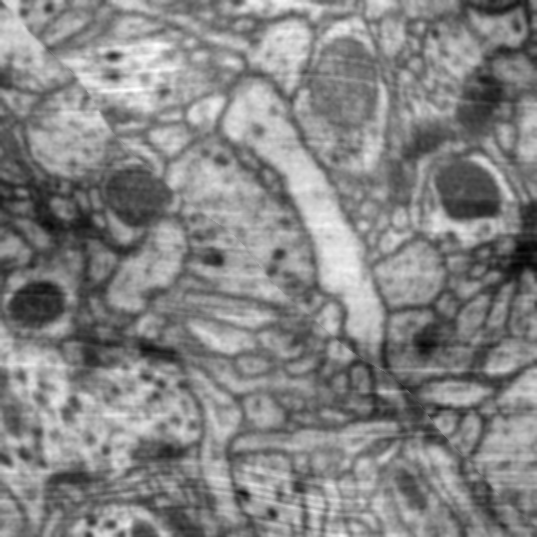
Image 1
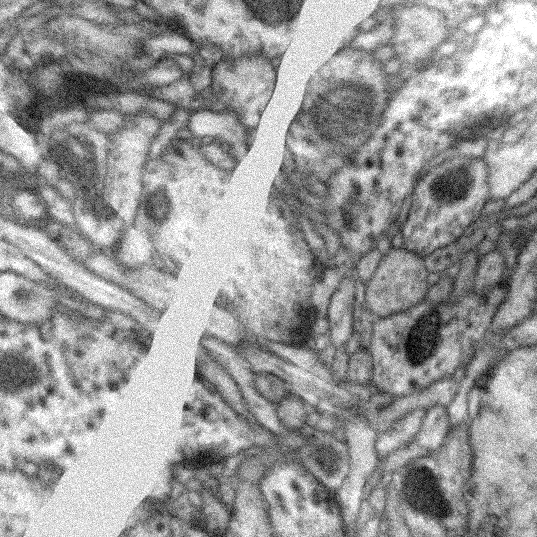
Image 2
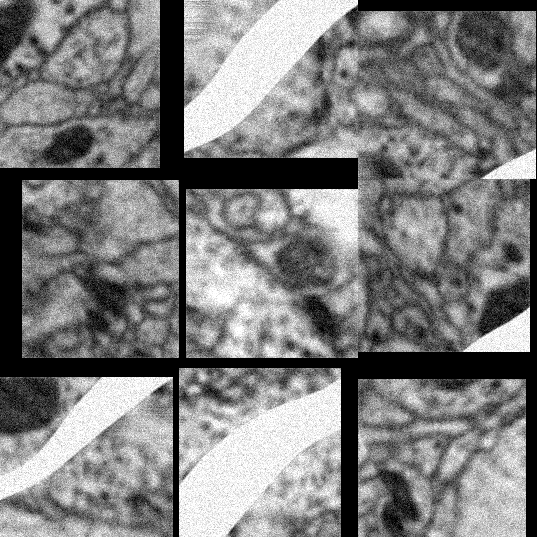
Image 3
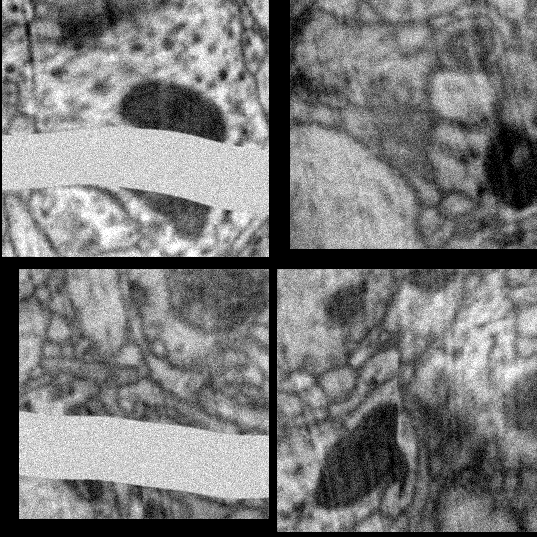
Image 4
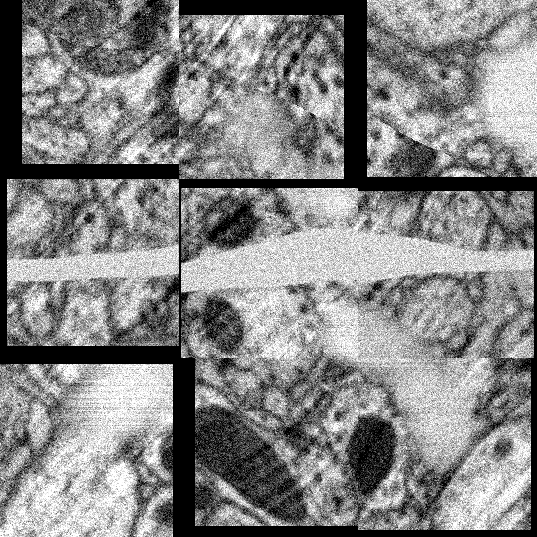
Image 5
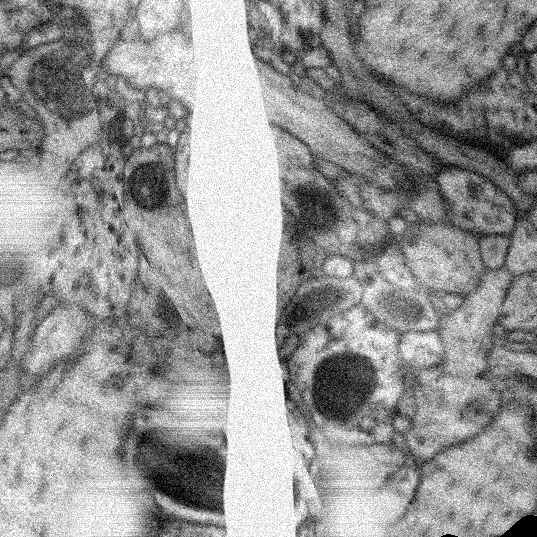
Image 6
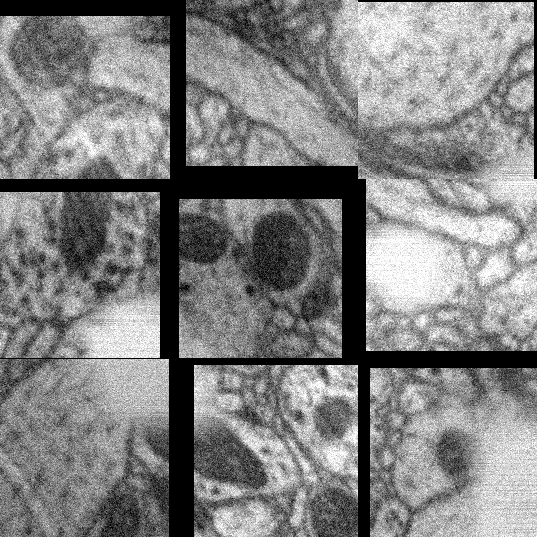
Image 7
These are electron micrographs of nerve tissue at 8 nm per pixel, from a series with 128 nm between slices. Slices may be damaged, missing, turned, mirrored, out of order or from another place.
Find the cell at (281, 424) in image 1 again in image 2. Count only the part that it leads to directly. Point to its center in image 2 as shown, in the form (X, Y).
(295, 413)

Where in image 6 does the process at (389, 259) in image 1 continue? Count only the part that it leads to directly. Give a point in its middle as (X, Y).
(447, 259)

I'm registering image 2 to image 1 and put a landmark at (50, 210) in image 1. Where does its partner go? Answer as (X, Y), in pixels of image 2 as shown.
(29, 208)

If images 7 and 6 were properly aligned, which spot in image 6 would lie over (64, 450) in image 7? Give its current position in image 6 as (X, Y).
(57, 486)

